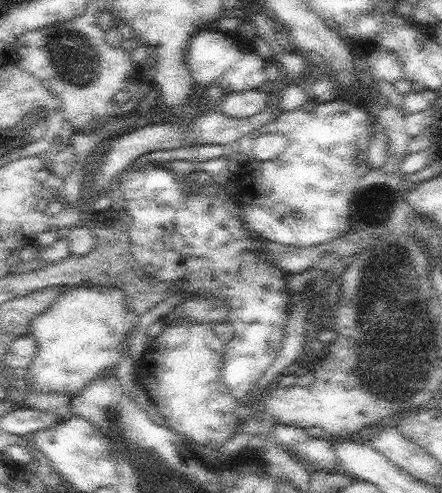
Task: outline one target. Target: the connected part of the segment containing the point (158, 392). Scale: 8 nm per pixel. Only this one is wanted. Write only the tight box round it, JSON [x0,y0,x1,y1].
[134,317,243,456]

